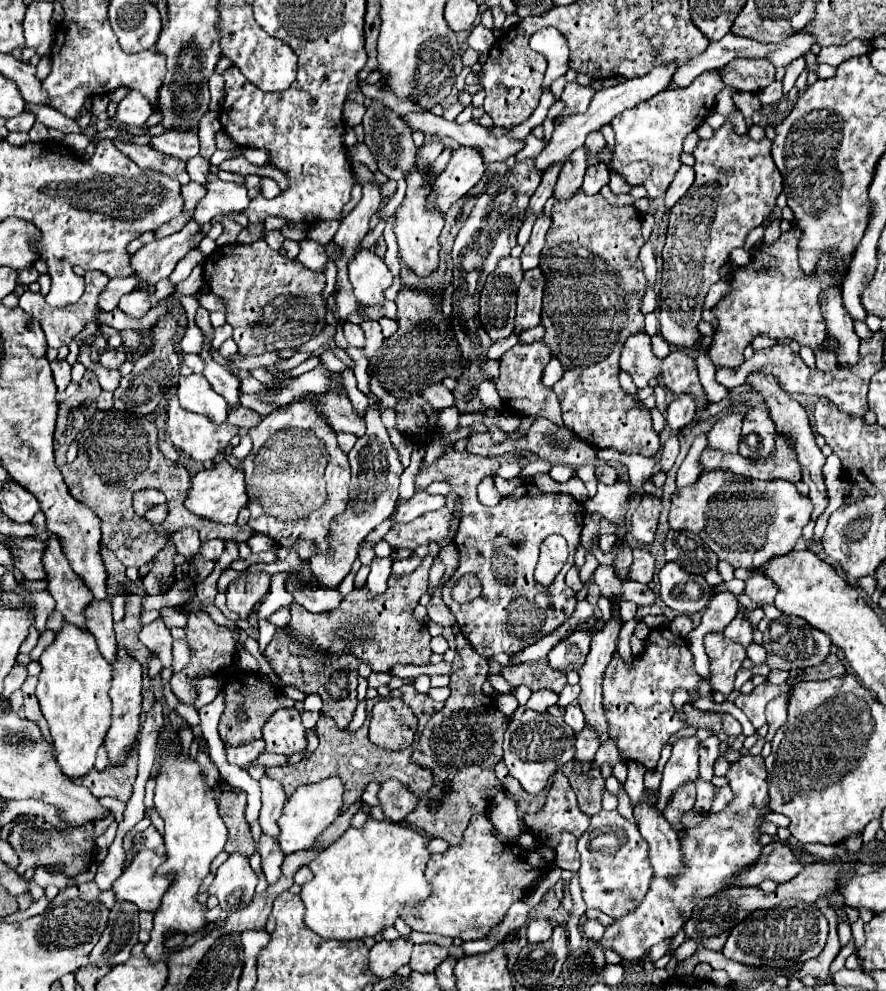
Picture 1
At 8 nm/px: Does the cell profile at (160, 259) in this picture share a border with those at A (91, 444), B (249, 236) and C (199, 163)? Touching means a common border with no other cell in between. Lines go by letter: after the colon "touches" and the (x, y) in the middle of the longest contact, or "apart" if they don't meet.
A: apart
B: apart
C: apart

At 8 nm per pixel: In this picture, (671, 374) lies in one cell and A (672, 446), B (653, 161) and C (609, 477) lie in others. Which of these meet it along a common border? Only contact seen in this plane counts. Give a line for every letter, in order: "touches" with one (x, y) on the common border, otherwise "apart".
A: apart
B: apart
C: apart

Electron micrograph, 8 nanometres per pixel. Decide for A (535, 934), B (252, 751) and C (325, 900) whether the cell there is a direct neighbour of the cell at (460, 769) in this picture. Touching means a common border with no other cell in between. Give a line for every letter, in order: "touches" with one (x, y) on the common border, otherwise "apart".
A: apart
B: apart
C: touches (416, 829)

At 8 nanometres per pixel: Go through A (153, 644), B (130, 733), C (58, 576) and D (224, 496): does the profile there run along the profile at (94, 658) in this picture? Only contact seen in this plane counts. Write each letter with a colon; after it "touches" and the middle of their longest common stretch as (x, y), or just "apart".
A: apart
B: touches (110, 701)
C: touches (74, 624)
D: apart

